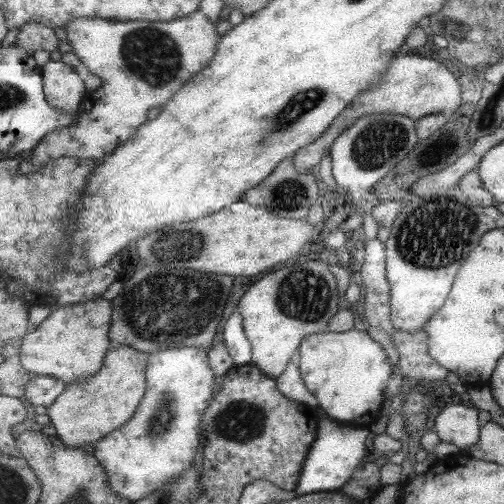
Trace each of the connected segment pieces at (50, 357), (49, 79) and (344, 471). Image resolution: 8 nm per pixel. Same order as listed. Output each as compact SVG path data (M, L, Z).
M112 301L75 303L52 308L47 320L31 330L22 344L22 365L34 376L56 377L67 386L82 378L91 378L106 364L106 358L114 347L110 337L114 304Z
M49 61L42 67L44 90L52 108L73 114L81 108L85 96L85 82L72 66L62 61Z
M327 417L318 419L317 436L310 445L306 460L302 465L300 479L293 492L296 496L313 492L337 491L347 484L353 470L361 464L363 454L366 454L366 439L369 430L357 430L357 428L345 428L339 426L337 421L331 422Z

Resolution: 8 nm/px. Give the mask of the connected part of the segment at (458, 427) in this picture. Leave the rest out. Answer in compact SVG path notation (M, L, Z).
M461 403L445 405L434 419L434 426L431 430L435 431L438 439L445 444L453 444L460 451L475 444L477 432L479 432L479 420L477 420L477 409L465 408Z

